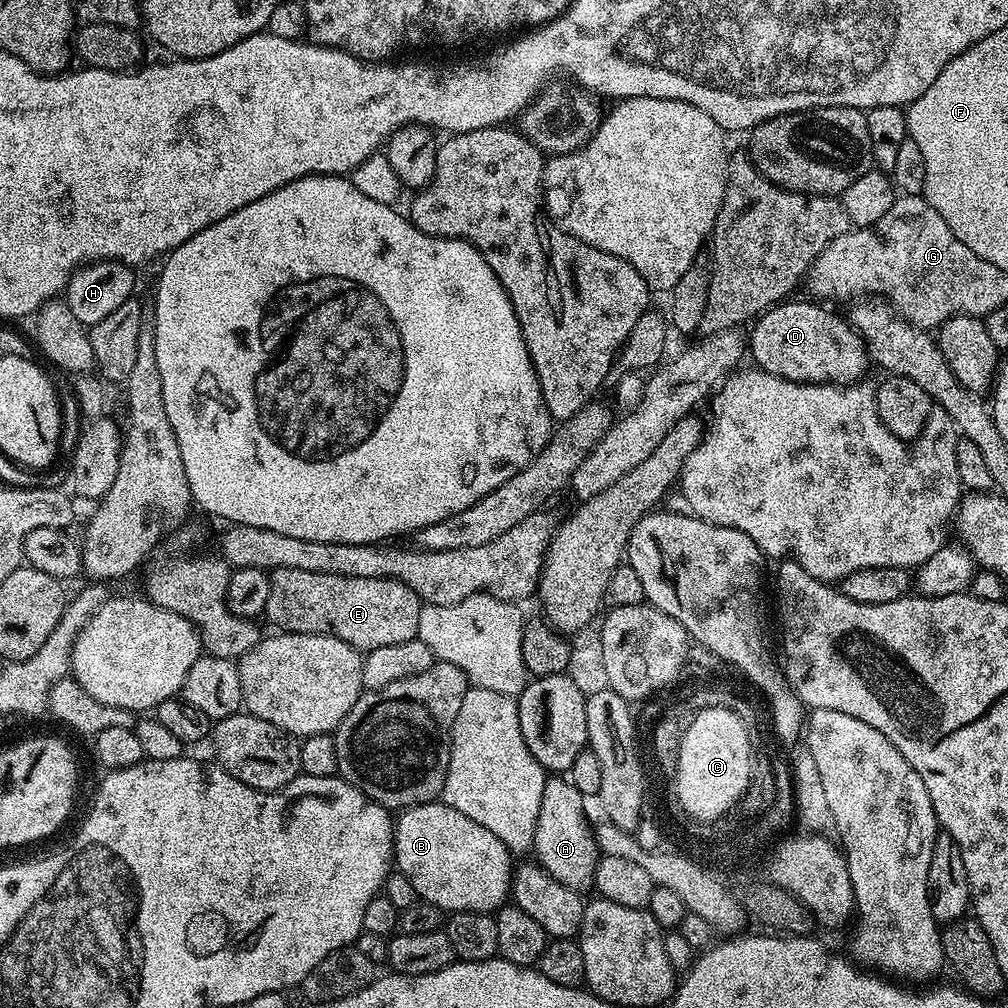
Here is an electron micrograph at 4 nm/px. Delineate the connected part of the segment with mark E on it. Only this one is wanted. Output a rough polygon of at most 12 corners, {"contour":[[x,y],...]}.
{"contour":[[271,569],[264,616],[361,653],[417,639],[408,584]]}

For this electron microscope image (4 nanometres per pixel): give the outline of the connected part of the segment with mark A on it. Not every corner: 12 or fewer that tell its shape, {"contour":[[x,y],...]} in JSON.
{"contour":[[560,774],[544,781],[535,859],[584,894],[598,859],[586,797]]}

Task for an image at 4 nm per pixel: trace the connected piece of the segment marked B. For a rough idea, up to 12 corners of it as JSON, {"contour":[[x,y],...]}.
{"contour":[[443,802],[394,820],[394,864],[445,913],[495,913],[513,853]]}

